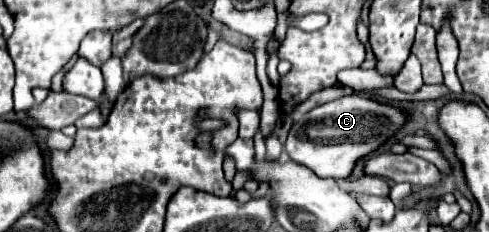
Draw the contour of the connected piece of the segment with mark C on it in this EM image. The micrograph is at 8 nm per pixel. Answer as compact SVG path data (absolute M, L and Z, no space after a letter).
M353 93L331 103L319 105L307 115L299 117L287 135L285 149L295 163L307 165L319 177L345 179L349 177L357 159L363 159L375 149L379 149L387 141L387 137L391 137L403 123L403 111L389 105L381 105L365 95Z

